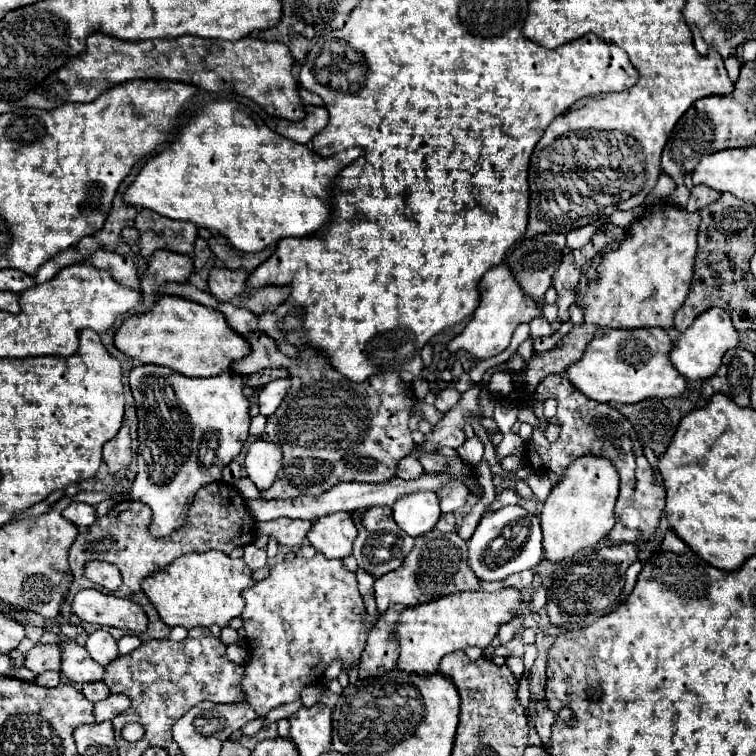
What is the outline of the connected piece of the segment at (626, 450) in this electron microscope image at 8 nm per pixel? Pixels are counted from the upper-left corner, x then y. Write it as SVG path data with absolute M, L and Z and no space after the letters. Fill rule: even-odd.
M549 374L539 382L535 394L535 414L539 418L539 428L533 432L533 438L527 442L529 464L535 470L551 470L561 476L567 470L567 464L571 464L575 458L583 454L609 458L617 466L617 472L621 476L621 490L615 504L617 522L609 532L609 540L615 544L623 544L623 542L639 544L649 540L657 532L659 516L665 508L665 488L661 484L655 484L657 474L647 462L641 444L635 440L631 422L613 406L587 400L583 392L579 392L573 384L569 384L565 376L559 374ZM547 398L553 398L557 402L557 412L553 418L545 418L543 414L543 402ZM547 424L559 424L559 438L555 442L549 442L545 438Z

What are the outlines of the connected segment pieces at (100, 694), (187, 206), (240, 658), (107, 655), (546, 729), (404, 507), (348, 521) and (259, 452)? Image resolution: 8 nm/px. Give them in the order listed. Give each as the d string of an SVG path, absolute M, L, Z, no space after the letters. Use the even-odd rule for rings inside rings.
M91 682L91 684L83 684L81 692L91 700L91 702L99 702L103 698L107 698L111 692L105 686L105 682Z
M211 98L211 100L203 100L197 110L191 115L187 126L183 126L179 130L179 134L175 142L171 142L171 146L167 146L163 152L159 152L155 158L147 160L147 164L141 168L141 172L137 174L135 182L127 188L127 192L123 194L123 200L129 204L129 206L139 206L139 208L149 208L149 210L155 210L157 214L161 216L167 216L171 220L189 220L197 226L203 226L203 228L209 228L209 230L215 230L219 234L223 234L237 250L241 252L259 252L263 248L267 248L269 244L273 242L279 242L281 238L287 238L287 236L307 236L307 234L313 234L317 232L327 220L329 220L329 214L331 214L331 202L329 202L329 194L331 194L331 182L333 178L343 170L343 164L337 160L337 158L321 158L317 156L313 150L309 150L307 146L303 144L295 144L293 140L287 140L283 136L279 136L277 132L273 132L271 128L265 126L263 120L259 120L257 116L247 116L243 114L241 110L237 110L235 106L229 106L231 100L225 100L225 98Z
M231 644L231 646L227 648L227 656L229 656L231 662L237 662L237 664L245 666L245 664L247 664L247 658L249 658L249 652L247 652L245 648L239 648L239 646Z
M97 630L97 632L89 634L85 648L91 654L91 658L101 666L107 666L111 660L115 660L119 656L117 640L105 630Z
M539 702L537 704L537 718L535 718L535 728L543 740L543 744L549 740L547 736L551 736L551 724L555 722L555 714L547 708L547 702ZM549 712L549 716L547 716Z
M413 492L393 504L393 518L409 536L421 536L435 528L441 516L437 496L433 492Z
M335 512L313 522L307 534L309 544L323 552L327 558L345 558L353 550L357 528L349 512Z
M257 438L249 446L249 452L245 458L245 470L247 470L247 476L255 482L255 486L259 490L265 490L275 482L281 462L283 462L281 448L263 438Z

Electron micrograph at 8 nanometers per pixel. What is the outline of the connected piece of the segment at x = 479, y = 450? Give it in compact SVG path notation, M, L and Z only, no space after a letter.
M479 436L467 438L465 444L457 452L461 460L465 460L469 466L477 466L483 460L483 442L479 440Z

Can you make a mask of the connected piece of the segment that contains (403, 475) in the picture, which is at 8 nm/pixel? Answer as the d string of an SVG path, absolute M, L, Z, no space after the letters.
M411 456L403 458L397 467L396 476L404 480L412 480L421 476L423 467L420 462Z

